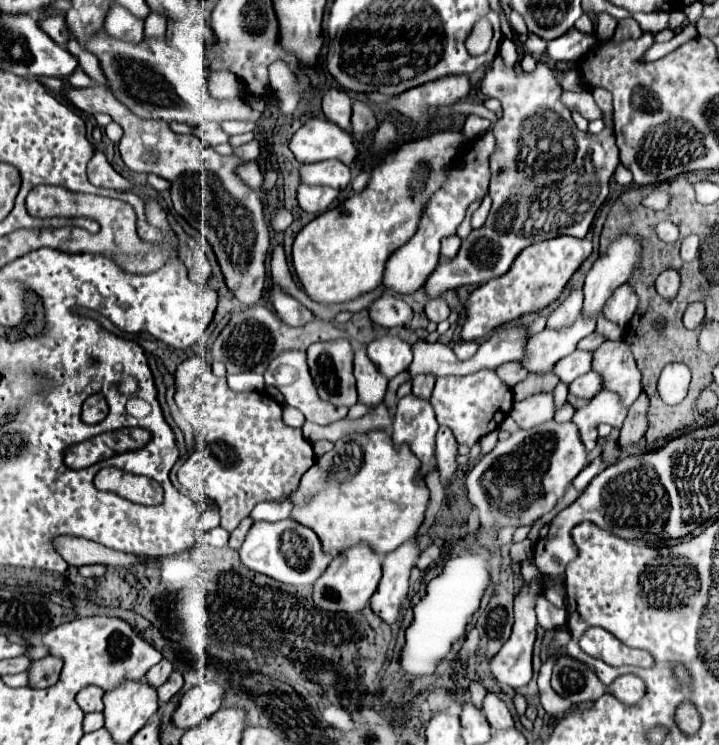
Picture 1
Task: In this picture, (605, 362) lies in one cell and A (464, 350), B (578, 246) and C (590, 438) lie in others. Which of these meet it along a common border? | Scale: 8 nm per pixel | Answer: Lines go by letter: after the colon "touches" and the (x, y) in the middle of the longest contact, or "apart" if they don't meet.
A: apart
B: apart
C: touches (617, 395)

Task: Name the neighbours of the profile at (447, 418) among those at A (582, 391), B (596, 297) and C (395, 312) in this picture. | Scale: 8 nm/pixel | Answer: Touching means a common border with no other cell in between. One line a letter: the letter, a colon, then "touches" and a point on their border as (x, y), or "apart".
A: apart
B: apart
C: apart

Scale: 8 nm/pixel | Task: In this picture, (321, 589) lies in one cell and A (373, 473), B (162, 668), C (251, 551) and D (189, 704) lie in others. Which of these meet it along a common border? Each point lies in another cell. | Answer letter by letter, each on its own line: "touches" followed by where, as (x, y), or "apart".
A: touches (361, 543)
B: apart
C: touches (324, 571)
D: apart

